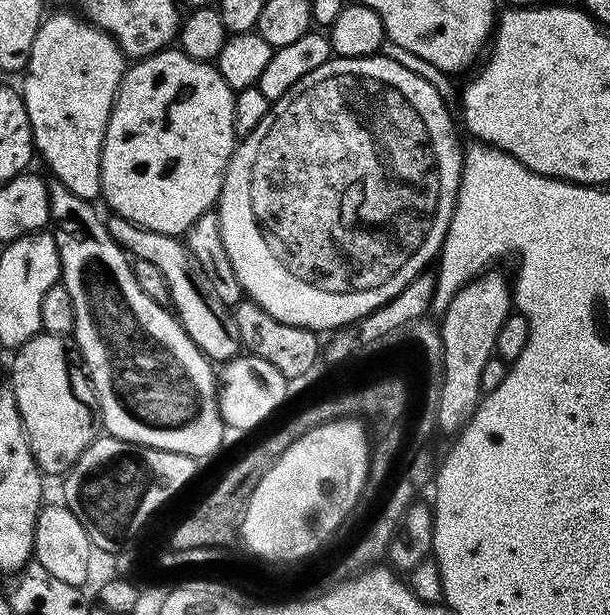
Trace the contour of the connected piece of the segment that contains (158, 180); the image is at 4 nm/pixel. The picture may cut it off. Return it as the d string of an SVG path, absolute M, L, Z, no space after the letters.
M178 47L162 49L161 52L154 53L152 57L136 60L132 65L135 66L132 69L130 66L123 74L105 131L103 150L101 151L101 187L103 188L101 197L102 200L107 200L107 205L111 208L110 212L116 217L124 217L132 221L134 225L140 225L149 231L164 233L170 237L183 235L201 215L210 213L216 208L219 192L227 174L227 164L230 163L231 156L235 154L237 144L233 127L235 93L229 87L229 83L225 83L225 79L221 79L219 70L215 68L214 64L189 59L189 55L185 55Z

